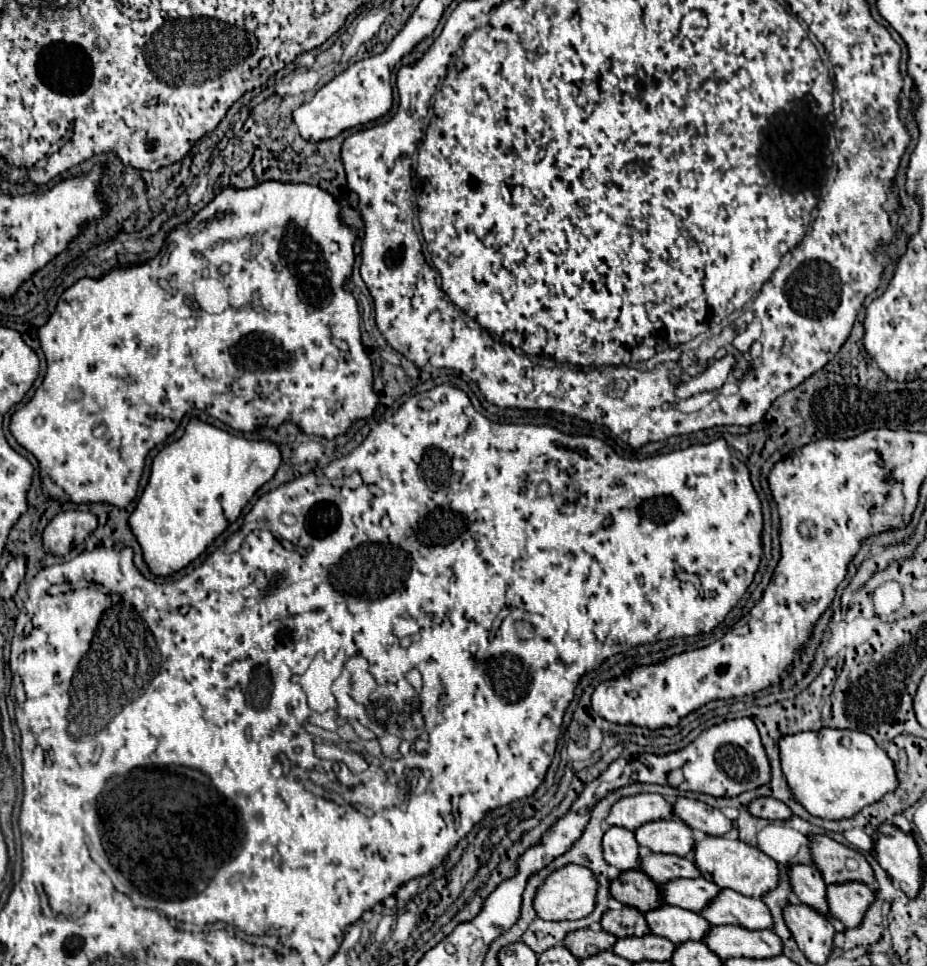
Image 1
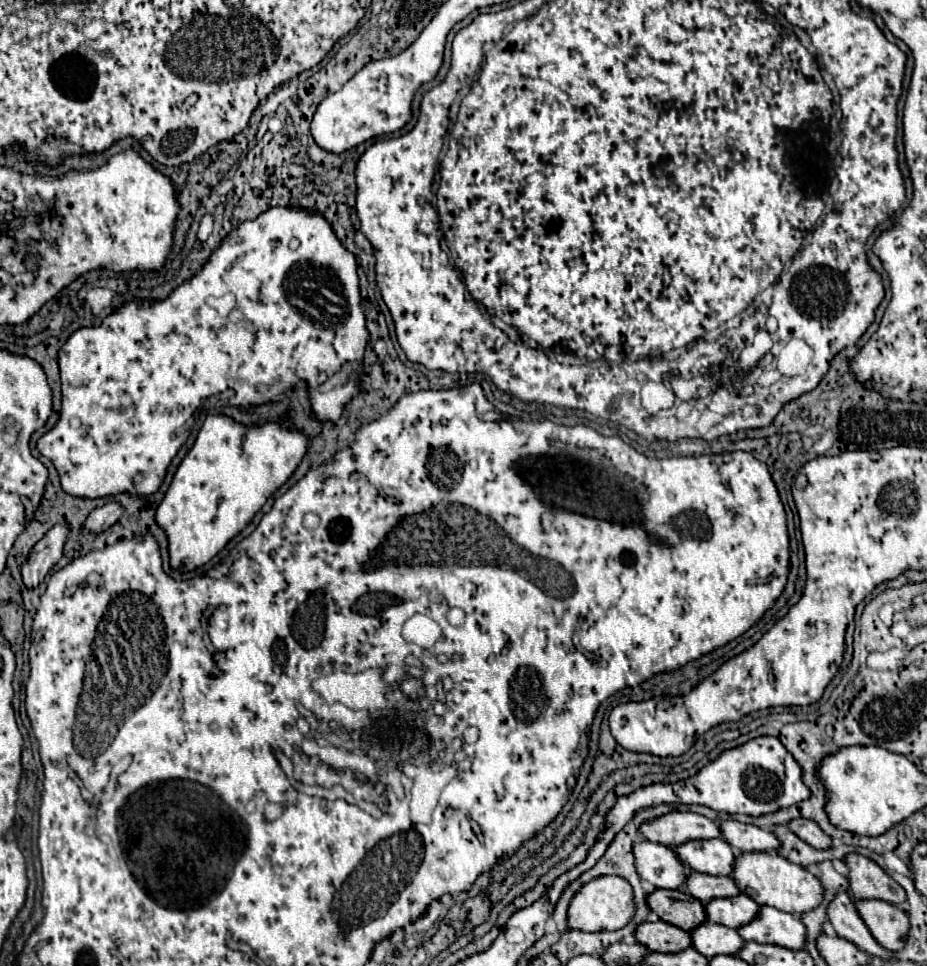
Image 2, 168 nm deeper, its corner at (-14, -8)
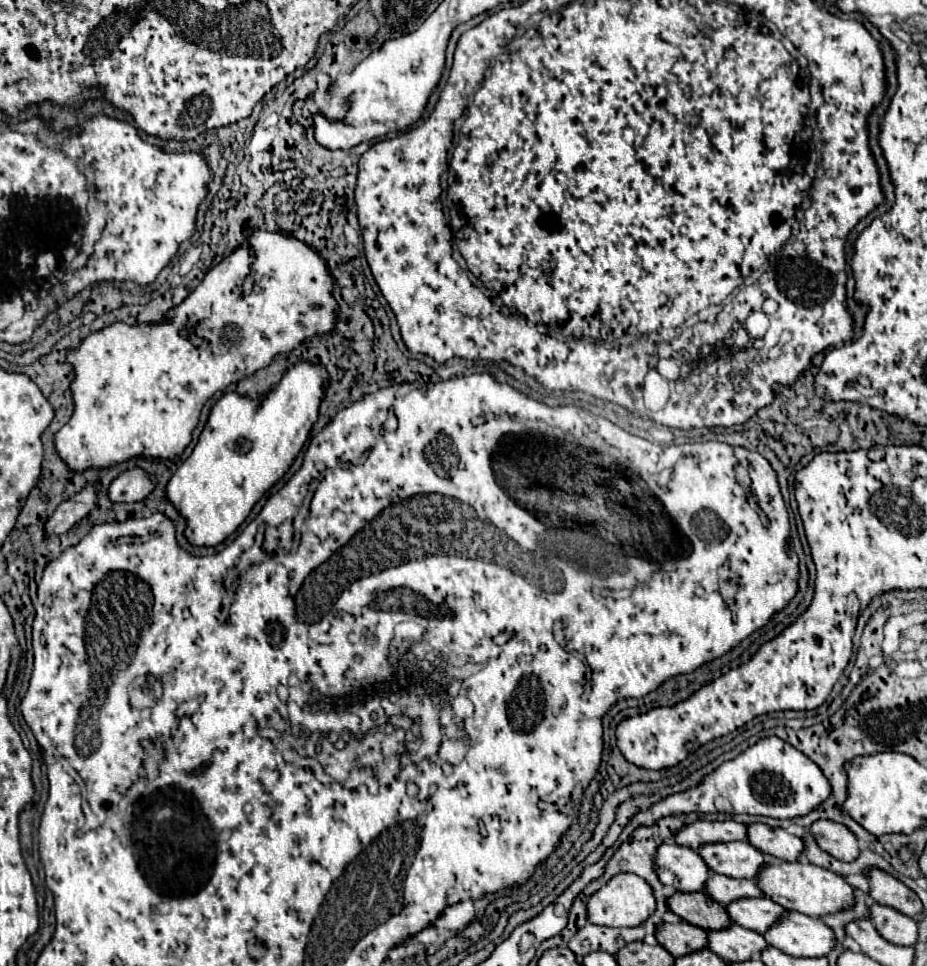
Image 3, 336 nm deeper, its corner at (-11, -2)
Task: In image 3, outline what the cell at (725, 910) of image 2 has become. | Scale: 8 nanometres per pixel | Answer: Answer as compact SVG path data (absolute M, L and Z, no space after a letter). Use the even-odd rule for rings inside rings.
M767 897L739 899L729 903L725 909L733 923L757 933L765 933L765 929L769 929L769 925L773 925L773 921L777 921L777 917L785 913L785 907Z

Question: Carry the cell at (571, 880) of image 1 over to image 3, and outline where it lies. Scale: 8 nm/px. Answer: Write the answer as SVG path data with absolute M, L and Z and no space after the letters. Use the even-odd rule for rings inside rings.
M619 873L605 887L601 887L587 905L589 921L607 927L637 927L655 913L655 897L651 885L635 873Z

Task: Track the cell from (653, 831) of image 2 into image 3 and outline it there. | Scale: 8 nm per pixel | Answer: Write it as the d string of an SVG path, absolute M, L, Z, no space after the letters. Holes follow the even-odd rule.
M695 821L687 827L683 827L675 835L675 843L699 849L707 843L729 843L729 841L745 841L747 839L747 827L735 821Z

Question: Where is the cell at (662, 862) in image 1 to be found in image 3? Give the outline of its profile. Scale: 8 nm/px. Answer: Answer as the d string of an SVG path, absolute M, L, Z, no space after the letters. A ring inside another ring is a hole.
M711 873L709 881L707 881L707 895L711 895L717 903L721 905L729 905L737 899L747 899L747 897L763 897L765 893L759 889L757 881L749 881L749 879L733 879L733 877L725 877L725 875L717 875Z

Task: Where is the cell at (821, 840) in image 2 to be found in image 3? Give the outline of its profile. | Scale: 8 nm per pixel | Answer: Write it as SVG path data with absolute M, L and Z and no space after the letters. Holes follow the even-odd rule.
M819 819L811 825L817 845L839 861L855 861L859 857L857 837L841 823Z

